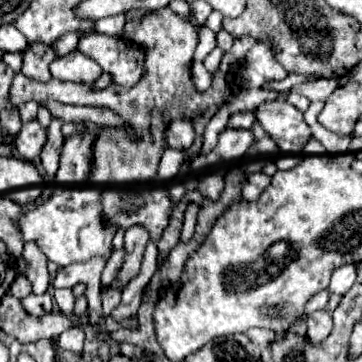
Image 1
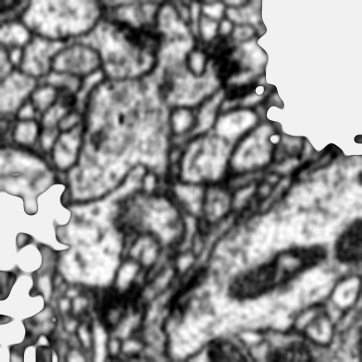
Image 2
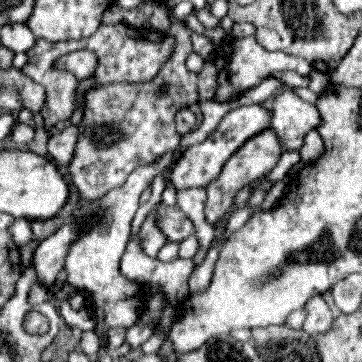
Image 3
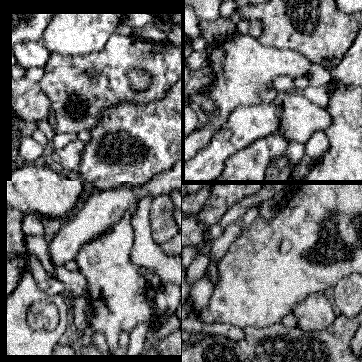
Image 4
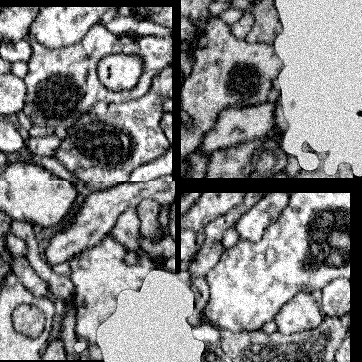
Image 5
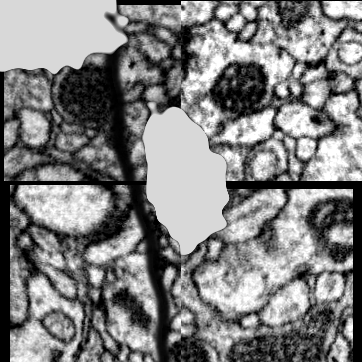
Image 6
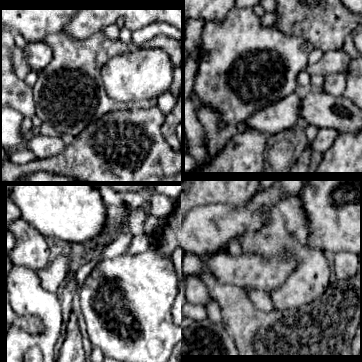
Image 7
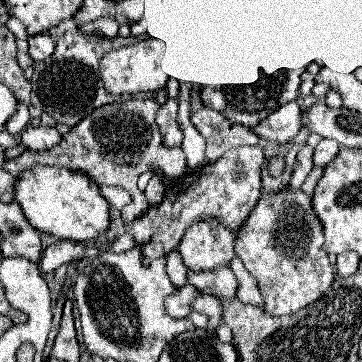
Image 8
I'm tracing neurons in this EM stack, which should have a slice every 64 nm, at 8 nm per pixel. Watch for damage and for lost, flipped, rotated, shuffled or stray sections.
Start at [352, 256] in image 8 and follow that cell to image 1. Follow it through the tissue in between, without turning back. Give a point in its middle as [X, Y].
[341, 281]

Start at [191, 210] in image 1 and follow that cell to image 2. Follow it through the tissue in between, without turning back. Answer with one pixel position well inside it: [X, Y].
[184, 264]

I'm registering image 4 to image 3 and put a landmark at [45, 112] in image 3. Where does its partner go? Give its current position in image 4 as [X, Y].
[56, 125]

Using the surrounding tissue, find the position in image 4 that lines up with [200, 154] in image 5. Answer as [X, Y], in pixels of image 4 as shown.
[213, 156]

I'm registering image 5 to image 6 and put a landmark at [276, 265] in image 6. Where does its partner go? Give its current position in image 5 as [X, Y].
[283, 269]

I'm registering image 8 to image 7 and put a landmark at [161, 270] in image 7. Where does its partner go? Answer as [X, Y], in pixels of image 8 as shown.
[155, 265]

